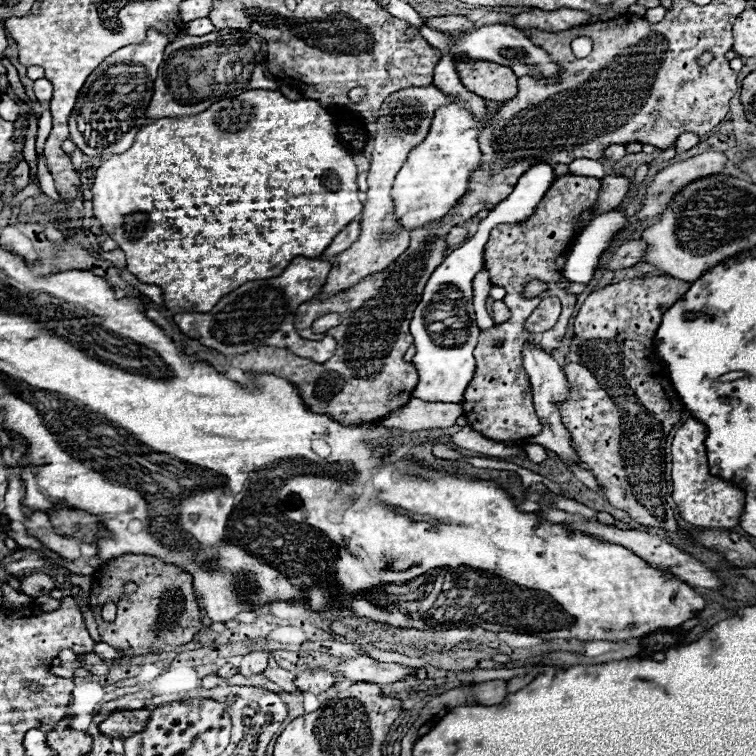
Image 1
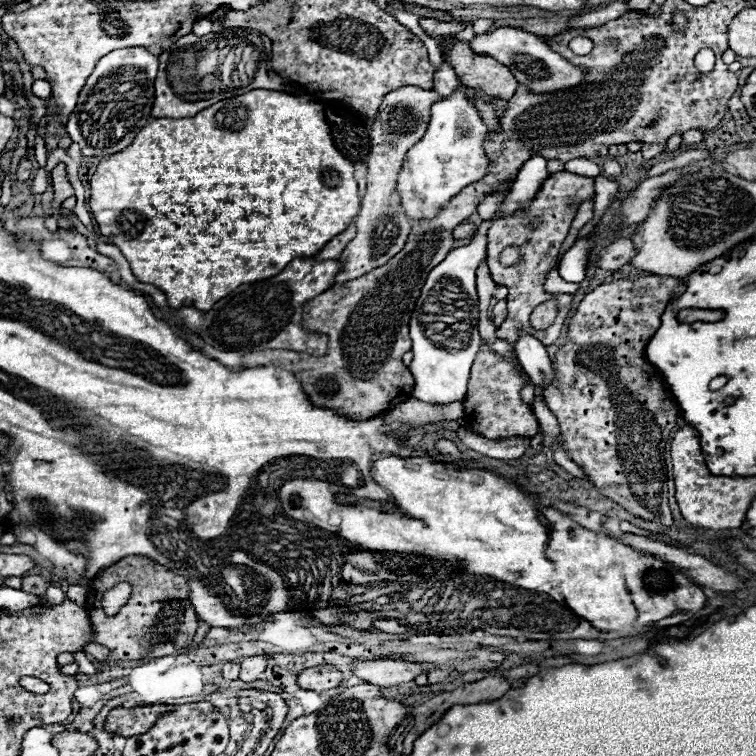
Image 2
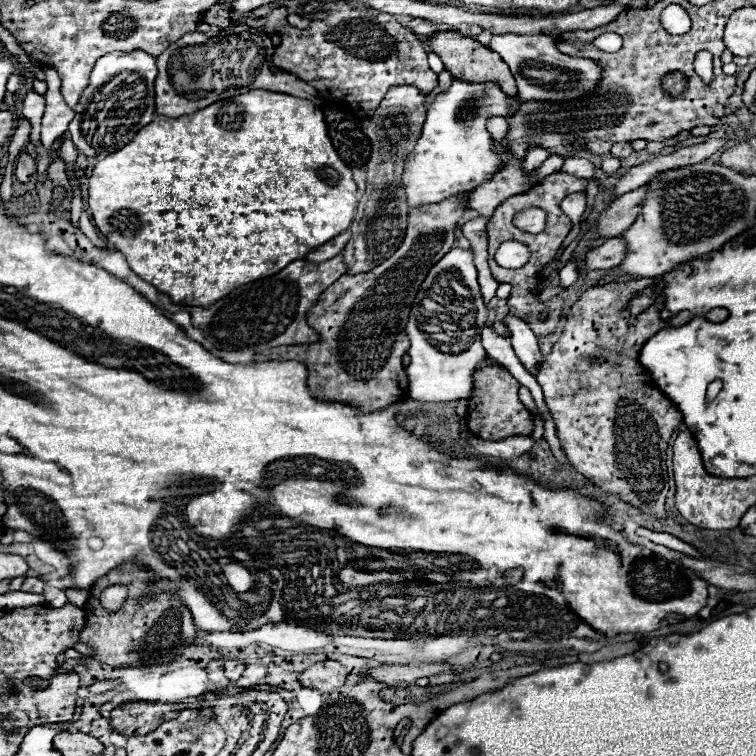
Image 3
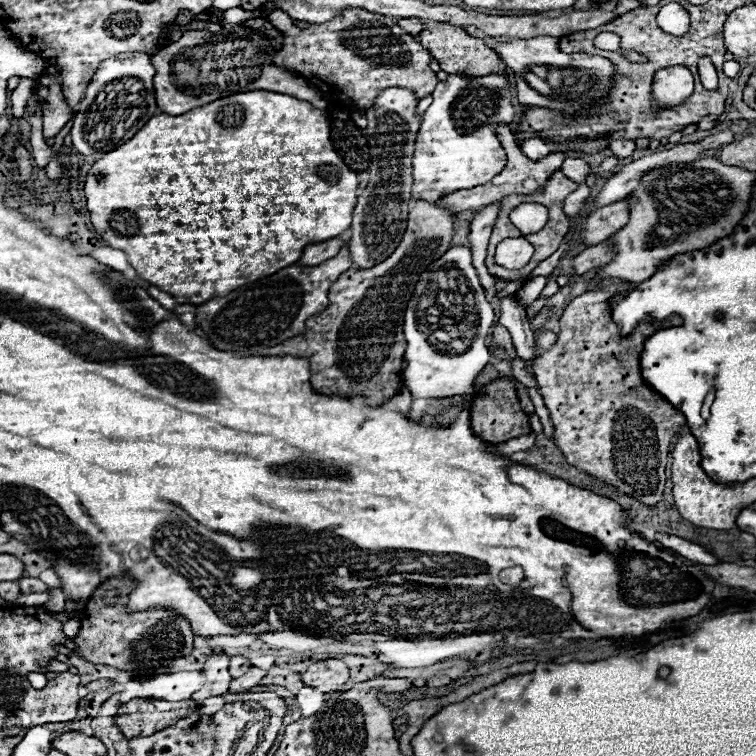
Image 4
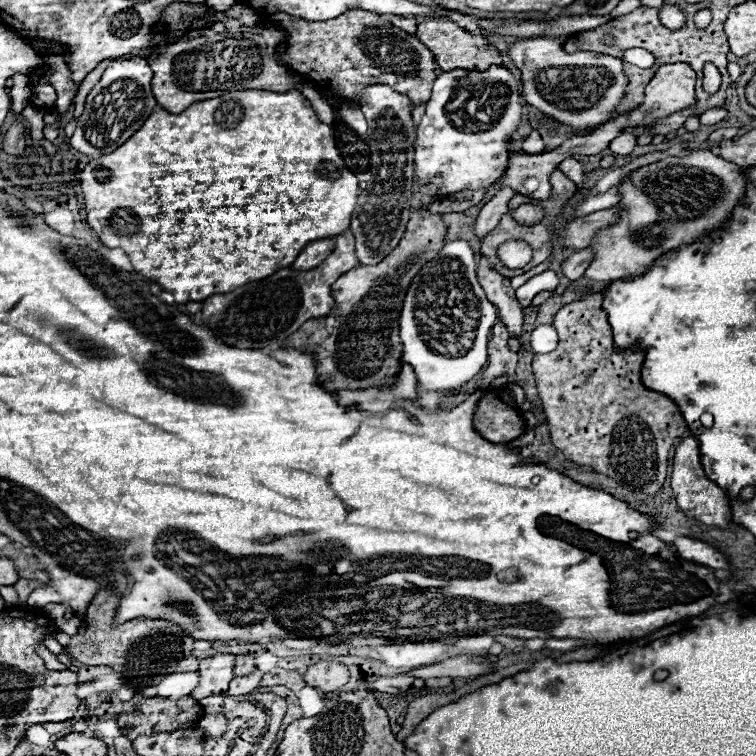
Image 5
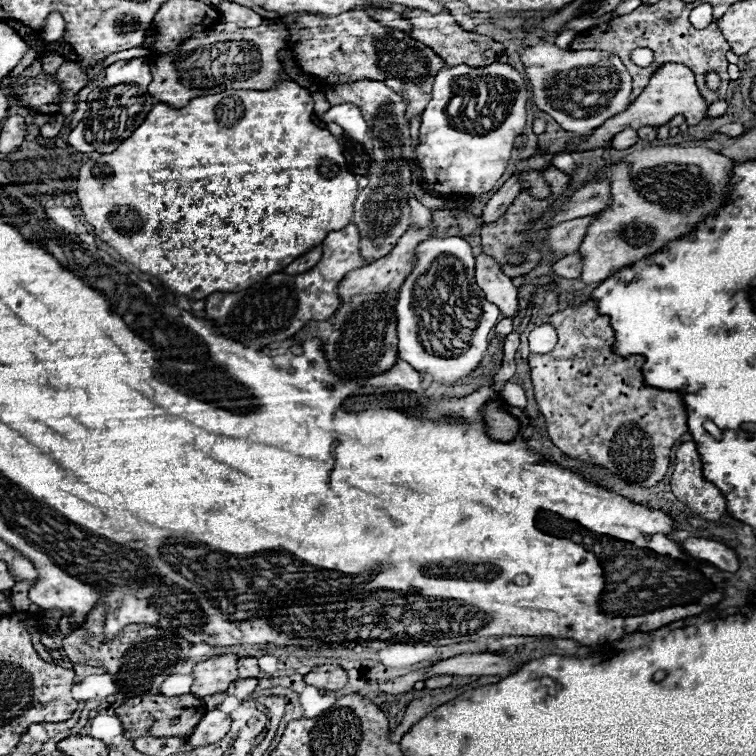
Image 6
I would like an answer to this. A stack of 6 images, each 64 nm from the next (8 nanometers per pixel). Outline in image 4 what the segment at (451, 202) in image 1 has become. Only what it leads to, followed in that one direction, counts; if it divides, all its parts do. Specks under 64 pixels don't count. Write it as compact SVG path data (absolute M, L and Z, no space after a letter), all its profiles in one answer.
M450 74L448 80L438 82L432 96L434 96L434 102L426 110L420 132L416 136L416 148L414 148L414 158L412 158L414 182L412 182L412 190L410 190L414 200L428 200L428 202L446 198L448 194L454 194L456 190L468 190L468 188L480 186L484 182L490 182L496 174L500 174L506 164L506 154L494 134L494 128L498 122L512 124L514 116L516 116L514 82L512 80L508 82L508 78L504 78L500 74L490 74L490 76L482 76L482 78Z

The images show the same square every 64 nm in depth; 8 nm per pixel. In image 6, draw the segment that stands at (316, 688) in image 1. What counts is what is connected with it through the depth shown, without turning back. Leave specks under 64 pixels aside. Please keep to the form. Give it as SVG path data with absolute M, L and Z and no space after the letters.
M320 664L320 666L314 666L306 676L304 676L306 684L310 686L316 686L316 688L322 688L322 690L342 690L348 682L348 674L344 668L340 666L334 666L334 664Z

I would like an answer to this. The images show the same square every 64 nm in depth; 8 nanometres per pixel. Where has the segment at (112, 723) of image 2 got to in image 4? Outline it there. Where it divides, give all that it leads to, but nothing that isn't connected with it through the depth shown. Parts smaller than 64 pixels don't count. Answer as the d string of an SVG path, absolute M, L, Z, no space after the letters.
M134 698L120 706L118 716L114 716L114 724L126 738L136 738L144 734L154 734L164 726L176 724L180 718L198 710L194 700L182 702L166 702L166 700L146 700Z

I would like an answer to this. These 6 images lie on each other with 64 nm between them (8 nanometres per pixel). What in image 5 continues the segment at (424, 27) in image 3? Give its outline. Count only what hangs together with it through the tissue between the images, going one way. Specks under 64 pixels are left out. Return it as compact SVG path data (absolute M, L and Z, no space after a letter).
M392 16L390 18L392 24L396 24L398 28L404 28L406 32L414 34L416 32L416 26L418 26L418 20L416 18L402 18L402 16Z

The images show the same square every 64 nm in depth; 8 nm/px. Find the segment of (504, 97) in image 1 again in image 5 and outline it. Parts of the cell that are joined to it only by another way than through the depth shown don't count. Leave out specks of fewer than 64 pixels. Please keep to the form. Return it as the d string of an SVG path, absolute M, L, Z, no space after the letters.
M430 18L426 22L420 22L414 36L420 42L424 42L424 46L428 46L432 50L436 62L444 70L456 70L456 68L462 68L462 70L466 70L466 68L468 70L488 70L488 66L502 66L500 52L484 36L474 36L474 34L466 32L464 28L456 26L448 18Z

